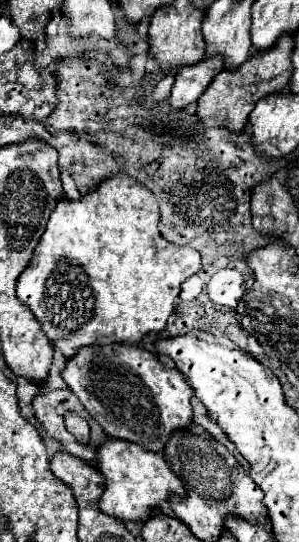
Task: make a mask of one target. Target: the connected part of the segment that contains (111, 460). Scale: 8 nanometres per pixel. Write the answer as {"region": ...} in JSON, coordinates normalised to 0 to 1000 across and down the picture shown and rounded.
{"region":[[[358,810],[358,817],[331,828],[324,854],[358,891],[351,910],[331,924],[331,939],[351,950],[378,950],[405,961],[492,961],[525,939],[538,939],[538,928],[552,921],[572,913],[619,913],[605,884],[592,884],[552,847],[525,836],[458,825],[452,817]]]}

